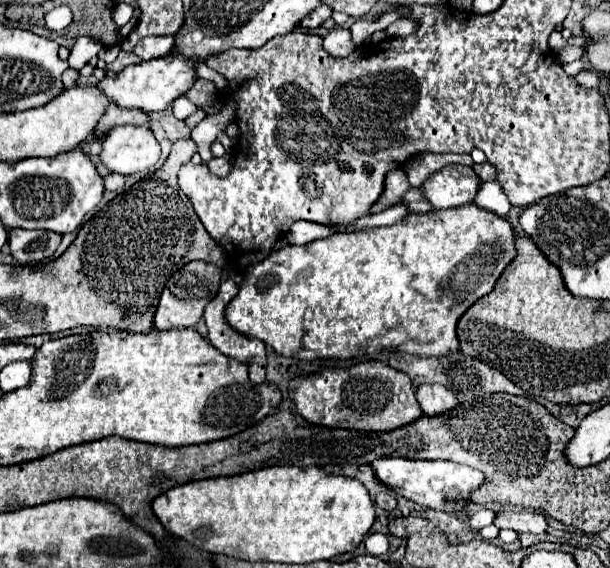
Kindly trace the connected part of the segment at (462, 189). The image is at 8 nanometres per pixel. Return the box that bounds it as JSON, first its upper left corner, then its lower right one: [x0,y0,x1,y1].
[422,165,482,209]

